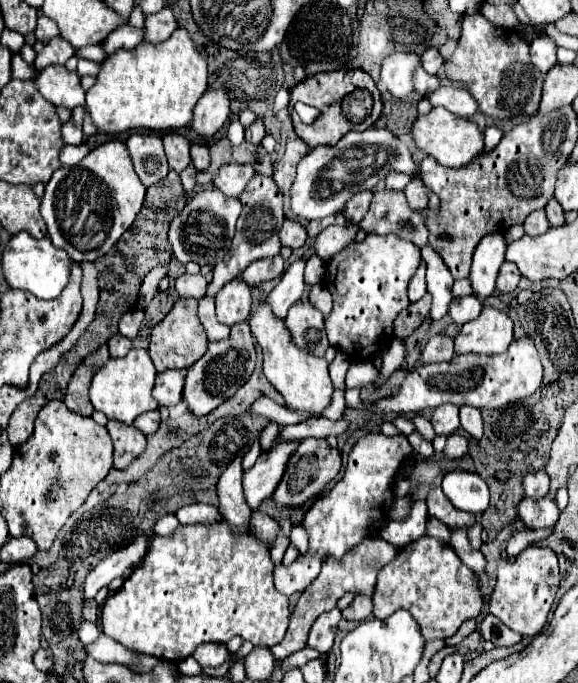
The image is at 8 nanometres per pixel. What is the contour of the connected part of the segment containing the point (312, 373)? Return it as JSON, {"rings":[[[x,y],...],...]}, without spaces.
{"rings":[[[260,302],[258,306],[254,306],[252,316],[250,316],[250,328],[256,342],[262,346],[262,352],[264,352],[264,376],[284,396],[286,408],[296,410],[296,412],[306,412],[310,414],[310,418],[320,418],[322,412],[330,406],[332,392],[334,392],[326,360],[316,358],[296,348],[290,340],[290,332],[286,330],[284,322],[274,318],[266,302]]]}

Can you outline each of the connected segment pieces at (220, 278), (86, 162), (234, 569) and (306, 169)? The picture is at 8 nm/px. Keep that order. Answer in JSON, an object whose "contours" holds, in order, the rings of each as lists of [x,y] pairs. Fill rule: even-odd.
{"contours":[[[[256,174],[252,182],[246,186],[246,190],[242,192],[240,202],[242,202],[242,214],[238,218],[236,236],[232,240],[228,258],[224,258],[224,262],[218,262],[214,268],[214,280],[208,284],[208,290],[206,290],[208,298],[214,298],[226,282],[240,278],[242,270],[246,270],[250,262],[256,262],[258,258],[276,258],[280,254],[282,246],[278,240],[278,230],[282,228],[284,212],[282,212],[282,192],[274,184],[274,180],[270,176]]],[[[108,140],[76,166],[58,168],[46,184],[42,198],[42,218],[54,246],[66,250],[74,262],[94,262],[110,252],[118,238],[132,226],[142,208],[146,188],[134,172],[126,146],[120,140]]],[[[220,522],[220,524],[190,524],[190,526],[180,526],[176,530],[174,536],[162,538],[162,536],[154,536],[150,540],[150,548],[146,558],[134,568],[132,576],[128,580],[124,580],[122,588],[118,592],[114,592],[112,596],[106,598],[104,606],[102,606],[102,632],[106,636],[110,636],[112,640],[124,644],[126,648],[138,652],[138,654],[150,654],[156,656],[158,660],[170,660],[170,662],[180,662],[186,656],[190,656],[200,644],[206,642],[218,642],[218,644],[226,644],[230,638],[234,636],[242,636],[244,640],[252,642],[254,646],[274,646],[278,644],[288,628],[288,618],[290,618],[290,610],[288,610],[288,598],[282,596],[276,588],[274,588],[274,580],[272,580],[272,562],[270,562],[270,552],[266,550],[264,544],[260,544],[252,534],[242,536],[242,538],[234,538],[228,524]]],[[[384,128],[350,132],[344,138],[340,138],[336,146],[312,148],[306,154],[306,158],[302,158],[302,162],[298,164],[296,180],[290,188],[290,208],[294,216],[304,220],[322,220],[340,214],[354,194],[362,190],[372,190],[380,180],[386,178],[390,170],[400,172],[418,170],[418,166],[412,162],[406,144],[402,144]],[[354,156],[364,156],[364,160],[358,160]]]]}

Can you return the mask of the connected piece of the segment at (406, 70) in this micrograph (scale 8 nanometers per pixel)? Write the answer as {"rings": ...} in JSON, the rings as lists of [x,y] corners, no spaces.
{"rings":[[[410,50],[394,52],[382,62],[380,82],[394,98],[408,98],[414,92],[412,76],[418,66],[422,66],[420,54]]]}

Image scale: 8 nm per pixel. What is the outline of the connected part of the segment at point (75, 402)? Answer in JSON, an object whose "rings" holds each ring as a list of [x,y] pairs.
{"rings":[[[100,346],[98,350],[94,350],[92,354],[88,354],[84,358],[84,362],[78,366],[78,370],[74,372],[70,384],[68,384],[68,390],[66,390],[66,398],[64,398],[64,404],[76,412],[76,414],[82,414],[82,416],[92,416],[94,408],[92,408],[92,402],[90,402],[90,396],[88,396],[88,390],[90,390],[90,382],[92,382],[92,376],[94,372],[104,366],[106,362],[110,360],[110,354],[108,354],[108,346]]]}

